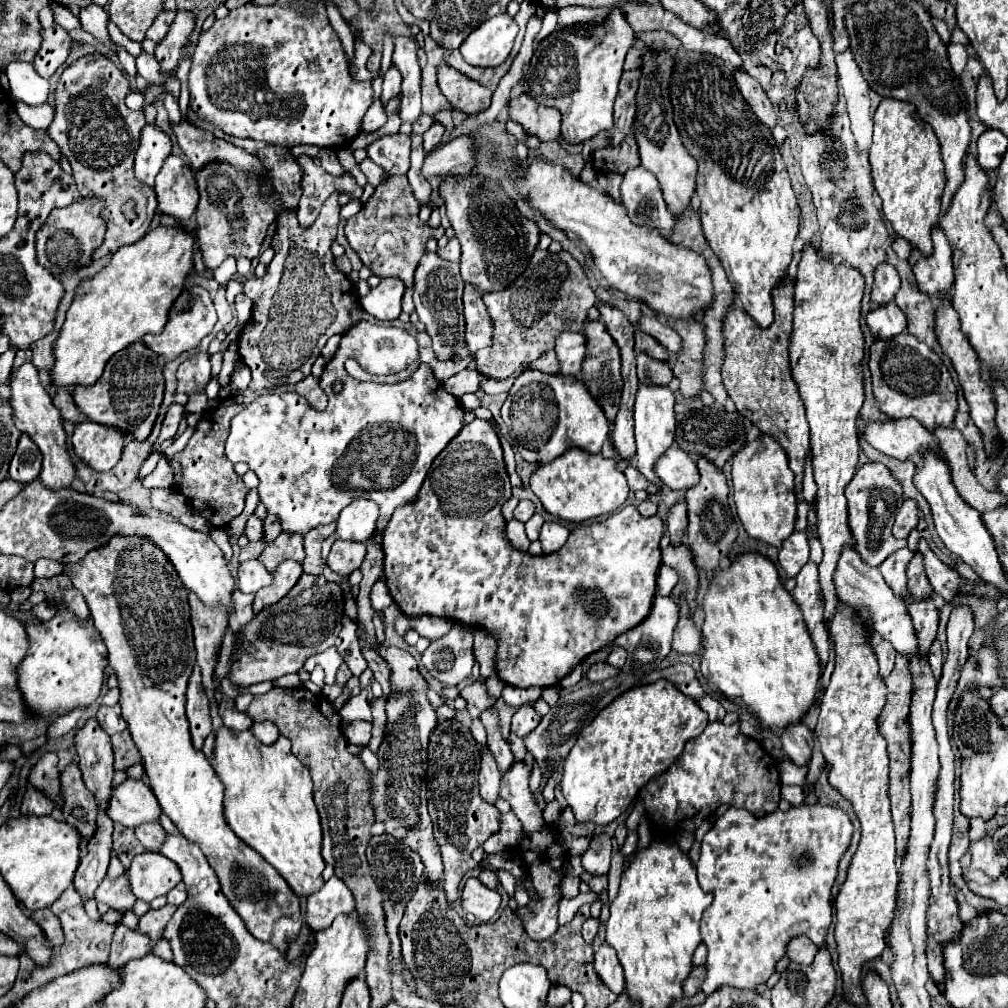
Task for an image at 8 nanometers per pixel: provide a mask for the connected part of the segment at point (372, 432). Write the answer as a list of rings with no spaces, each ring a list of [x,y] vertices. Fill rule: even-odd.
[[[345,335],[335,357],[325,365],[321,375],[321,389],[329,397],[327,409],[313,409],[307,399],[295,391],[283,395],[259,395],[241,413],[237,413],[231,423],[231,433],[227,437],[227,457],[231,463],[247,463],[249,469],[257,473],[259,497],[267,507],[267,513],[279,517],[281,529],[285,533],[307,535],[317,525],[337,521],[341,509],[359,497],[371,499],[379,505],[376,527],[377,531],[383,531],[393,511],[417,497],[433,459],[463,427],[463,409],[459,407],[459,401],[451,397],[439,381],[433,379],[429,365],[421,363],[407,381],[395,385],[359,383],[343,367],[343,343]],[[335,381],[343,381],[343,391],[337,395],[331,391]]]

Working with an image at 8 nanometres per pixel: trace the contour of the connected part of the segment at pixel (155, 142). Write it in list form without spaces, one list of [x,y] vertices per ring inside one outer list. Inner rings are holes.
[[[145,125],[141,131],[141,145],[135,155],[135,177],[153,187],[155,175],[159,173],[163,159],[171,153],[169,137],[157,125]]]

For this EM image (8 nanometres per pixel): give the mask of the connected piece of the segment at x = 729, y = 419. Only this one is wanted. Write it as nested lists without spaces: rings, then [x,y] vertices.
[[[701,407],[701,409],[693,409],[689,413],[681,413],[677,415],[677,431],[675,431],[675,443],[687,451],[689,455],[701,455],[707,461],[711,461],[715,467],[723,467],[723,463],[745,445],[745,429],[743,429],[743,421],[733,415],[727,413],[725,409],[709,409],[709,407]]]

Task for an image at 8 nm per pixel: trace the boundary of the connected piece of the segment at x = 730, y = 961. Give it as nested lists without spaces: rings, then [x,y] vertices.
[[[801,805],[801,807],[791,807],[787,813],[783,811],[773,811],[773,813],[767,813],[767,815],[753,815],[749,813],[747,809],[735,809],[735,807],[729,807],[719,819],[717,823],[707,831],[707,835],[703,837],[703,843],[701,843],[701,857],[699,857],[699,863],[697,863],[697,875],[699,875],[699,885],[703,889],[709,889],[709,893],[713,893],[713,903],[711,907],[707,909],[707,913],[703,913],[703,921],[701,921],[701,939],[705,941],[707,949],[709,949],[709,955],[707,955],[707,977],[701,985],[701,991],[705,995],[711,995],[715,989],[723,987],[723,985],[729,985],[729,987],[735,987],[735,989],[755,989],[755,985],[759,983],[765,983],[771,975],[773,975],[773,967],[775,963],[785,955],[785,943],[789,943],[791,937],[797,937],[797,935],[805,935],[809,937],[815,945],[823,945],[825,941],[825,935],[827,935],[827,929],[831,925],[831,915],[833,915],[833,905],[831,905],[831,889],[833,889],[833,883],[835,883],[835,877],[837,877],[837,865],[839,865],[839,859],[841,855],[845,853],[845,849],[849,847],[851,843],[851,833],[853,833],[853,825],[849,821],[849,817],[841,811],[841,809],[835,809],[835,807],[825,807],[825,805]]]

